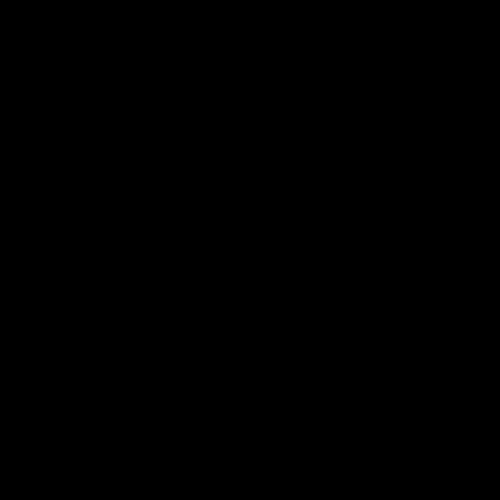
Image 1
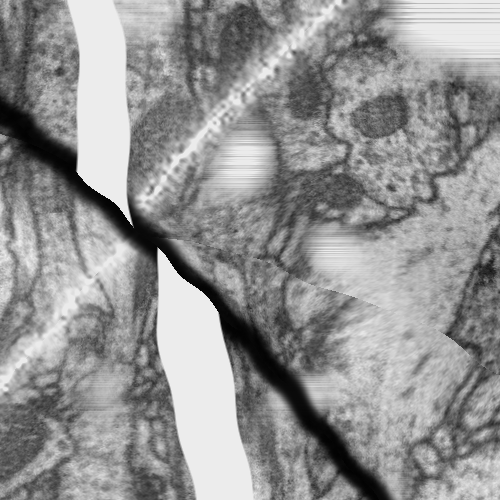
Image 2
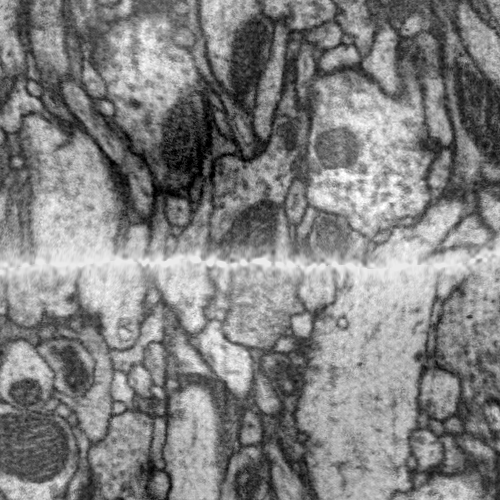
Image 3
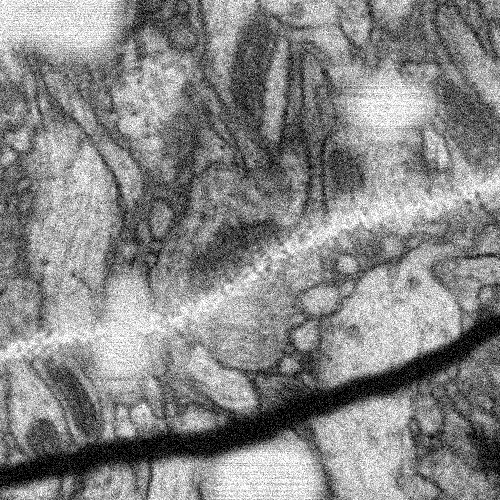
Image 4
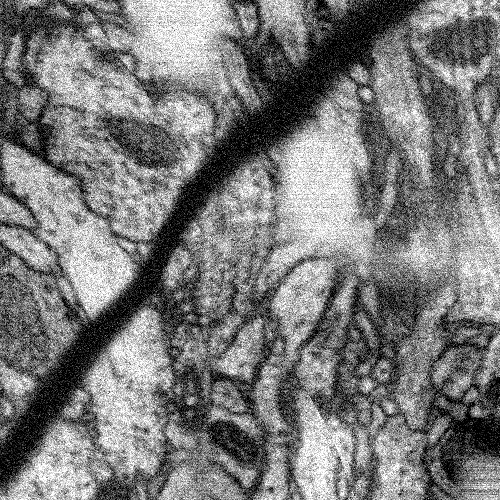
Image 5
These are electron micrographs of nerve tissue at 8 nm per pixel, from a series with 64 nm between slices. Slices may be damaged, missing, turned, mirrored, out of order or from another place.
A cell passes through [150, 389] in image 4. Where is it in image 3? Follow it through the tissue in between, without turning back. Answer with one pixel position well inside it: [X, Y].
[156, 358]

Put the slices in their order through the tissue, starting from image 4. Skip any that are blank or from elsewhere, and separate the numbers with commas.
4, 3, 5, 2

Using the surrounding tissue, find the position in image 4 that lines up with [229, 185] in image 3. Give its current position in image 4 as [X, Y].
[224, 195]

